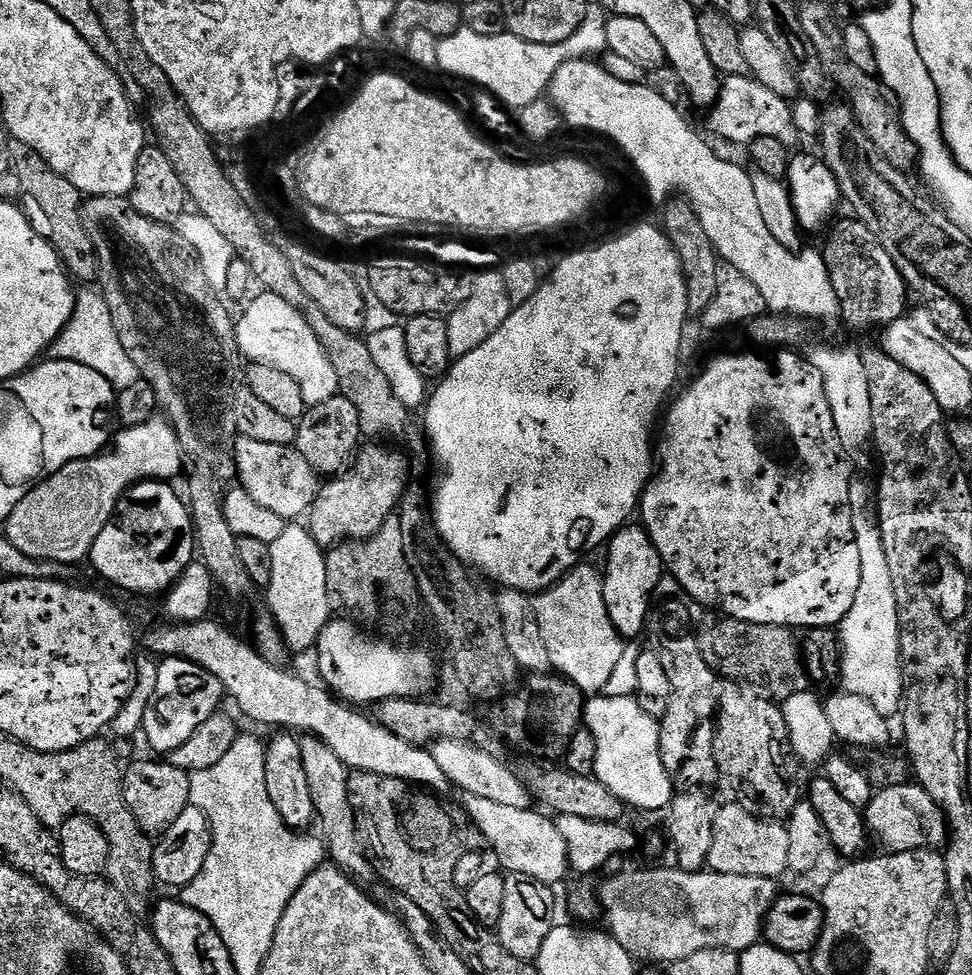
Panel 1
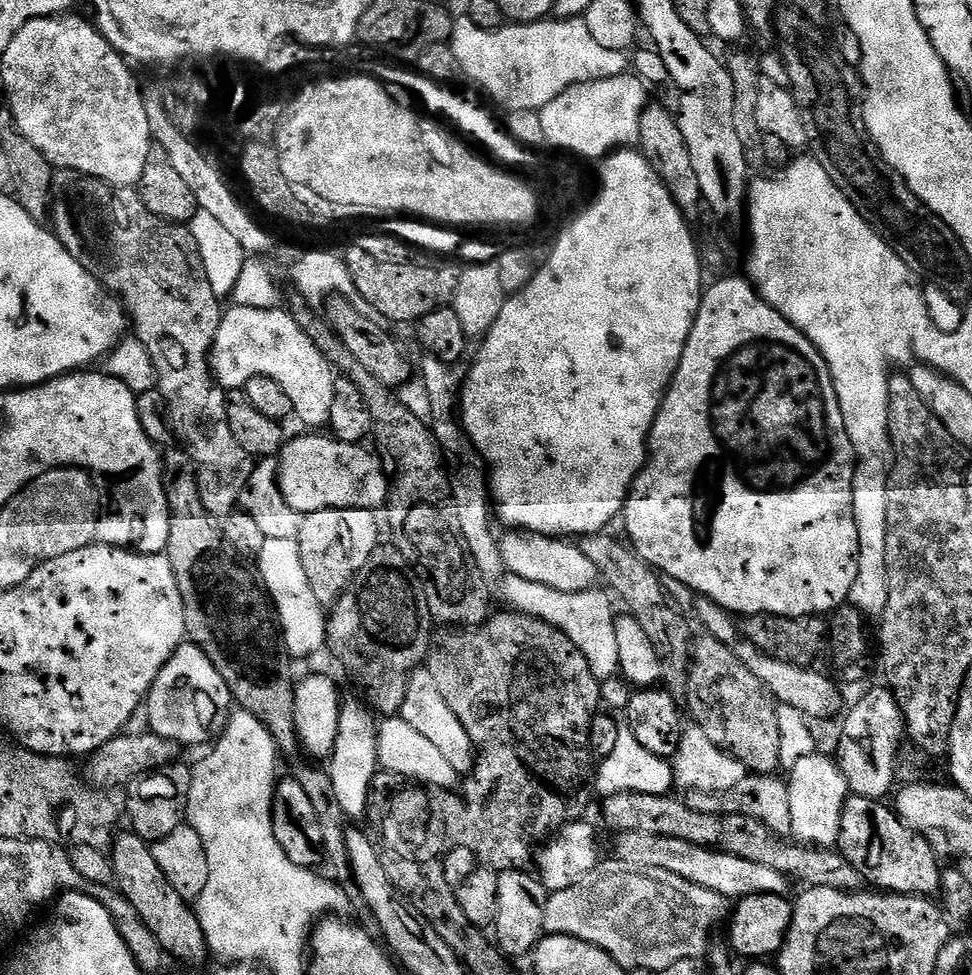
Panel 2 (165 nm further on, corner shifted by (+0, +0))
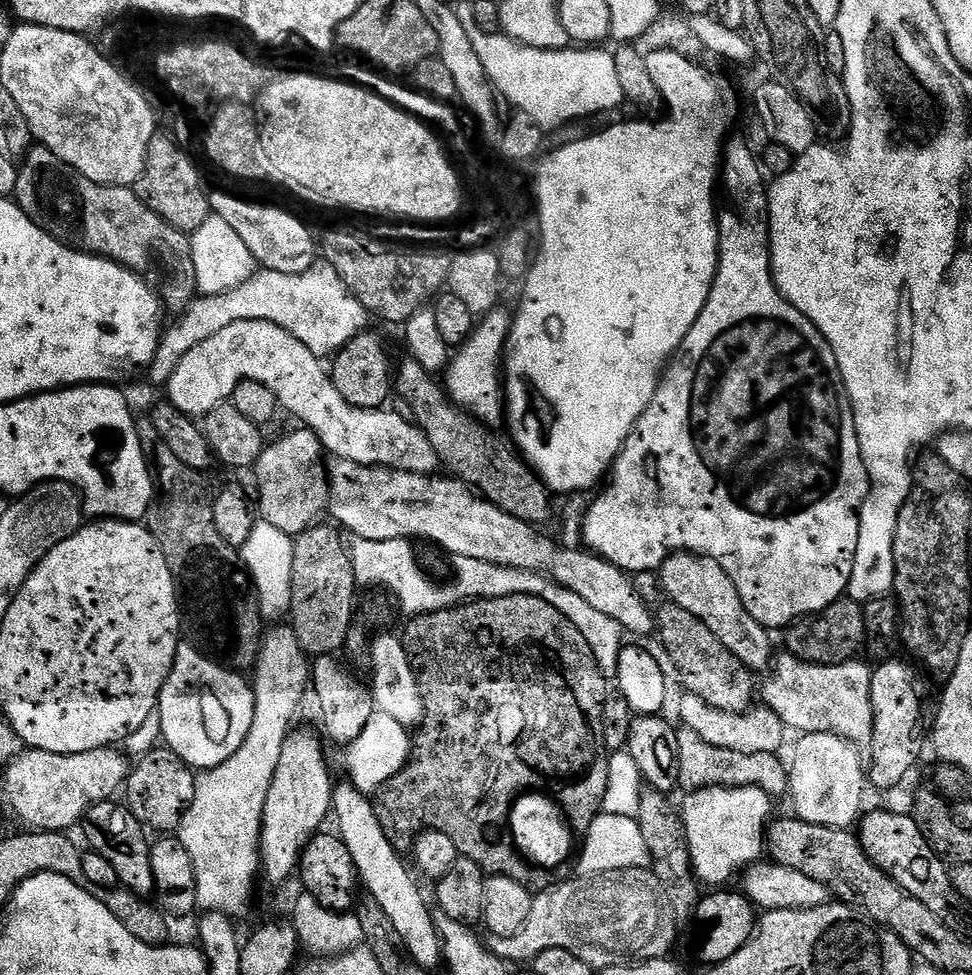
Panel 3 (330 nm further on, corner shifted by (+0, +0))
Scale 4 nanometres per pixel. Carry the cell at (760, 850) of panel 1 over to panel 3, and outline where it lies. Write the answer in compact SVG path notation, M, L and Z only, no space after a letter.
M681 727L678 738L678 774L680 788L691 794L698 788L761 788L773 798L789 791L789 769L777 753L738 754L738 750L726 750L722 746L710 746L702 742L694 730Z

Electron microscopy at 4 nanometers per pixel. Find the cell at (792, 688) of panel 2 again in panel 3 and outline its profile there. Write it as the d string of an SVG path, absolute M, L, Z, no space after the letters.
M678 552L669 556L668 561L658 569L660 584L664 587L667 599L673 604L682 606L682 610L690 610L706 630L711 630L714 638L730 650L753 673L767 669L773 663L772 640L769 629L757 622L746 610L734 582L709 556L698 556L691 552Z

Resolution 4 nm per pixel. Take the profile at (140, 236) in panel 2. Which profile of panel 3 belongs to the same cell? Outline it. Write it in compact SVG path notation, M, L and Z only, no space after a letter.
M43 146L28 148L16 173L16 190L14 203L25 212L46 234L61 242L67 248L78 252L87 252L90 256L100 256L104 260L112 260L132 272L144 277L160 297L163 307L175 314L183 313L197 299L196 271L194 270L194 254L191 239L180 232L170 222L158 218L142 198L131 188L119 188L109 184L90 182L78 170L71 168L62 158L58 158L50 149Z

